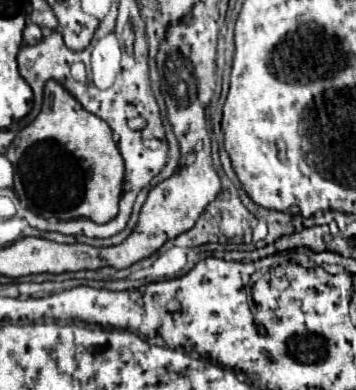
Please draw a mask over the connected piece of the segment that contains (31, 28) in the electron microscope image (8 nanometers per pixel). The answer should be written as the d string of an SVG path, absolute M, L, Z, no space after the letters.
M28 23L26 29L24 29L24 43L26 45L36 45L38 41L42 41L42 31L38 25L34 23Z

